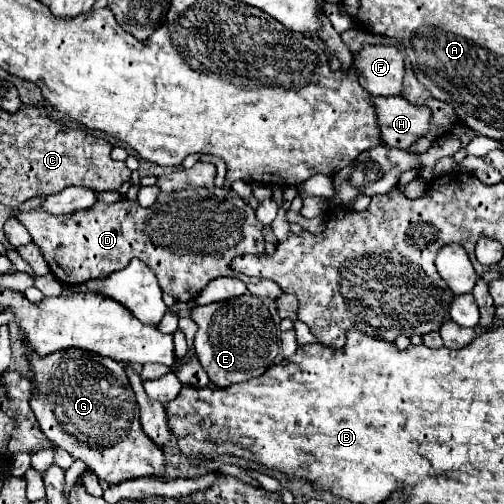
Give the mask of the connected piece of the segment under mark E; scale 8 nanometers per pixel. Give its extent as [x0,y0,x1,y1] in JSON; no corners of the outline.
[191,294,279,388]

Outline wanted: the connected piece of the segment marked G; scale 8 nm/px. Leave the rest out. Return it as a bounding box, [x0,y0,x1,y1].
[23,340,165,484]

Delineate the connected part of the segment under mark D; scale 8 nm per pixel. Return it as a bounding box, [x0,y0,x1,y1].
[13,162,263,302]

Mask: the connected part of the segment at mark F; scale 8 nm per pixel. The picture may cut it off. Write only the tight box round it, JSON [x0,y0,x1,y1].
[353,46,403,96]

